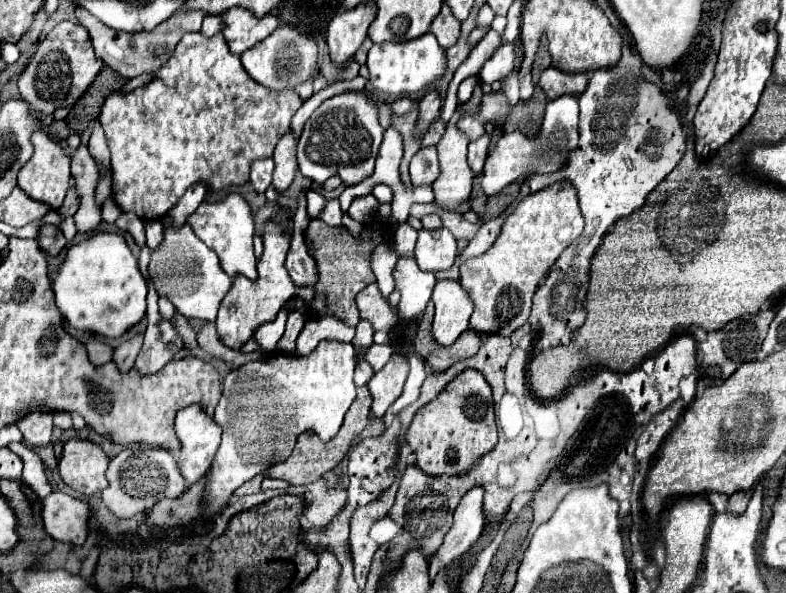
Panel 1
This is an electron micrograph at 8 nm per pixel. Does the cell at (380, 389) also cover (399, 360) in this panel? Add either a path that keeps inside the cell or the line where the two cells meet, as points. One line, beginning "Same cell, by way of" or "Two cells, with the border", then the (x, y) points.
Same cell, by way of (389, 373)

